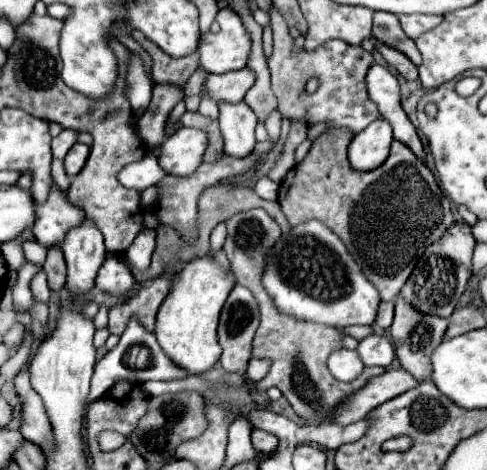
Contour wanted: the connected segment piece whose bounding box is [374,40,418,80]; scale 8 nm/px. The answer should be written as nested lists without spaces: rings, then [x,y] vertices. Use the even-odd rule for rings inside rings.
[[[374,40],[374,44],[376,44],[378,52],[384,56],[384,60],[386,60],[392,68],[396,68],[406,80],[418,80],[418,68],[416,68],[402,52],[398,52],[396,48],[390,48],[388,44],[378,42],[378,40]]]

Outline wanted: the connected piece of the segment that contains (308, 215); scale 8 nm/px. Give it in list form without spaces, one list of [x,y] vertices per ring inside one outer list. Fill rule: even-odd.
[[[332,130],[332,134],[322,134],[316,138],[306,162],[298,164],[288,172],[280,186],[278,202],[282,204],[282,212],[290,226],[296,226],[306,220],[320,220],[324,222],[332,232],[336,232],[354,258],[358,258],[366,278],[378,288],[382,300],[394,300],[408,280],[410,272],[414,270],[418,258],[424,254],[424,250],[436,242],[448,226],[452,226],[456,220],[450,210],[450,200],[442,196],[442,190],[438,182],[434,180],[432,172],[404,146],[402,142],[392,142],[392,154],[388,160],[370,172],[354,170],[348,162],[346,150],[354,134],[348,130]]]

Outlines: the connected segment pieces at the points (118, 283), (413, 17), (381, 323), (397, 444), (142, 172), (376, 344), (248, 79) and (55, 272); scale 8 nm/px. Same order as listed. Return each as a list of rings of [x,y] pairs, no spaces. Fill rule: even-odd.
[[[108,254],[106,262],[100,268],[100,274],[96,278],[96,286],[104,294],[124,296],[124,294],[128,294],[136,286],[136,280],[130,274],[130,270],[124,264],[120,264],[120,260],[114,254]]]
[[[410,14],[410,16],[400,16],[400,26],[406,32],[408,38],[416,40],[420,34],[432,30],[442,22],[444,16],[424,16],[424,14]]]
[[[380,302],[378,306],[378,316],[376,316],[376,326],[378,328],[390,328],[394,318],[394,302]]]
[[[398,436],[398,438],[392,438],[392,440],[386,440],[384,444],[382,444],[382,450],[386,452],[397,451],[403,452],[410,448],[410,438],[408,436]]]
[[[146,152],[144,158],[138,162],[132,162],[124,166],[124,170],[118,174],[118,180],[132,190],[144,192],[148,186],[156,185],[160,178],[164,178],[164,170],[158,164],[158,158],[152,152]]]
[[[372,334],[364,340],[360,340],[358,354],[366,366],[382,366],[388,368],[394,360],[394,346],[388,338]]]
[[[250,68],[224,72],[224,74],[210,74],[204,84],[204,94],[208,92],[216,102],[240,102],[244,100],[246,92],[256,82],[256,74]]]
[[[58,246],[48,250],[46,262],[44,262],[44,270],[48,274],[50,290],[60,290],[64,286],[64,282],[66,282],[66,262],[64,262],[62,250]]]

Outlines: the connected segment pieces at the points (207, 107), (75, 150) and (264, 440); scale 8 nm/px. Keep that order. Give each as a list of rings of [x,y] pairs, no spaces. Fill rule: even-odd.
[[[204,96],[204,98],[202,98],[202,102],[200,102],[198,112],[200,112],[200,114],[204,114],[204,116],[210,116],[210,118],[216,118],[216,114],[218,114],[218,104],[216,104],[212,98]]]
[[[76,142],[76,146],[72,146],[72,148],[68,150],[66,158],[64,158],[66,174],[68,174],[68,176],[76,176],[76,174],[84,168],[84,164],[86,164],[86,160],[88,160],[88,154],[90,154],[90,148],[88,148],[86,144]]]
[[[254,430],[252,432],[252,444],[258,452],[272,452],[276,450],[278,446],[278,438],[268,434],[268,432],[262,432],[262,430]]]

